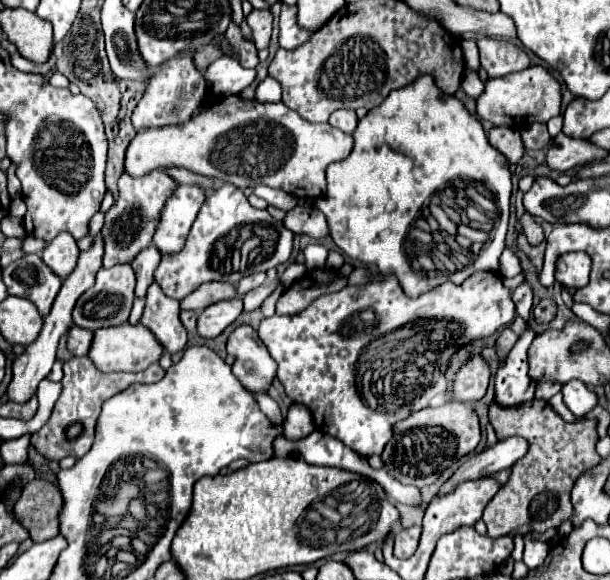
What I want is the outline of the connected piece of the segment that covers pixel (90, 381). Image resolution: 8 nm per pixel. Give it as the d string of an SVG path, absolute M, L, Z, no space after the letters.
M72 357L64 363L64 393L58 397L46 425L32 435L32 445L38 449L38 453L54 461L60 461L64 457L80 459L92 447L102 403L134 383L156 383L162 377L164 369L158 363L150 365L146 371L140 373L100 373L94 365L90 365L88 357Z

